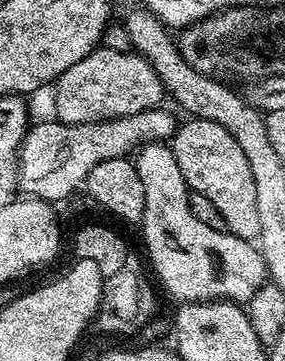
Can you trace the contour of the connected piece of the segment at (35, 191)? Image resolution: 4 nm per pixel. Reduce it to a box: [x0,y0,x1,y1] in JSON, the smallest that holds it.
[18,107,177,201]

